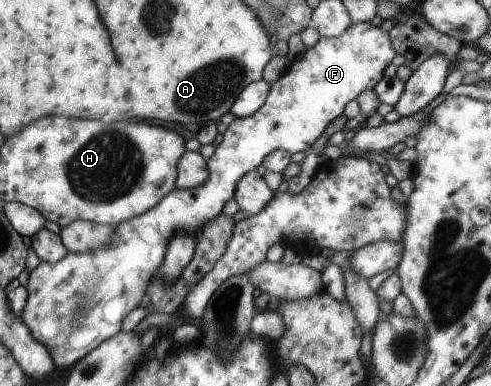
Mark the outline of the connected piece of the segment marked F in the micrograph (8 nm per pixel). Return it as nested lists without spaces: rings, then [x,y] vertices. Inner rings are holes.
[[[354,22],[342,32],[342,35],[335,38],[320,36],[320,39],[316,42],[316,45],[313,45],[310,49],[307,49],[301,59],[290,62],[278,80],[270,85],[264,103],[256,111],[254,111],[254,113],[234,118],[234,120],[227,125],[225,131],[223,132],[223,139],[221,143],[218,147],[215,147],[214,154],[205,160],[209,174],[204,183],[201,183],[195,188],[188,188],[185,190],[179,190],[175,187],[169,194],[166,194],[148,211],[142,212],[139,216],[133,217],[132,219],[120,222],[114,228],[113,234],[111,235],[111,241],[106,246],[103,246],[98,250],[94,250],[92,255],[90,251],[85,252],[84,254],[68,252],[56,263],[49,264],[48,262],[39,262],[37,267],[29,272],[28,280],[25,286],[26,291],[28,292],[28,297],[26,298],[25,306],[22,308],[21,321],[28,328],[28,331],[31,333],[32,337],[46,348],[46,351],[48,351],[51,360],[53,361],[53,365],[55,367],[62,367],[62,369],[64,369],[64,367],[69,369],[75,361],[78,361],[78,359],[84,357],[85,353],[88,353],[91,349],[94,349],[101,341],[104,341],[111,335],[114,335],[120,329],[120,322],[126,313],[136,308],[140,299],[143,298],[147,283],[150,279],[152,279],[154,271],[156,271],[156,269],[158,269],[161,265],[167,241],[170,237],[172,237],[172,234],[177,234],[178,230],[186,230],[195,237],[195,231],[199,227],[202,227],[202,225],[206,222],[209,222],[209,219],[215,218],[218,214],[220,214],[222,207],[224,207],[224,203],[233,197],[235,183],[238,179],[240,179],[247,171],[255,170],[256,167],[261,164],[261,161],[267,153],[270,153],[272,150],[286,150],[291,154],[298,151],[306,152],[312,143],[314,143],[314,140],[322,133],[322,131],[324,131],[326,125],[328,125],[334,117],[338,117],[343,113],[343,107],[345,106],[345,103],[348,103],[348,100],[354,99],[362,90],[373,89],[374,84],[378,83],[378,80],[382,77],[385,67],[390,64],[390,60],[395,54],[396,53],[392,47],[391,39],[389,38],[388,33],[384,30],[382,31],[382,29],[378,26],[372,27],[372,25],[369,25],[368,22]]]

